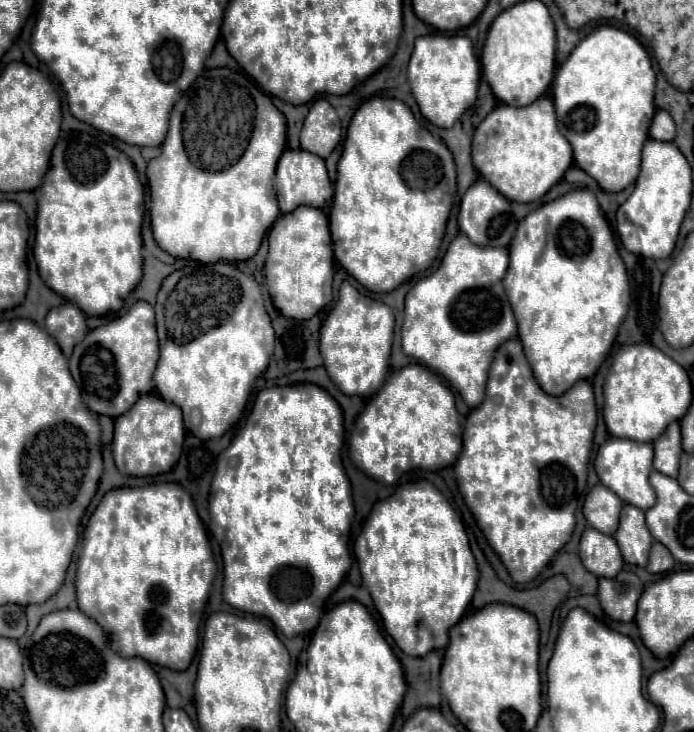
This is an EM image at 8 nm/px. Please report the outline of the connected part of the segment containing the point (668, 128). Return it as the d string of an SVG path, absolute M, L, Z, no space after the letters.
M657 111L653 125L649 129L649 137L657 141L673 141L675 139L675 123L667 111Z

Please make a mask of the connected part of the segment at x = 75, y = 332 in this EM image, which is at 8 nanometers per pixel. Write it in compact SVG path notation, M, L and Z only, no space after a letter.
M63 303L59 307L53 307L47 313L45 329L59 343L63 355L65 357L71 357L73 347L79 341L83 341L83 337L87 333L85 315L83 315L83 311L77 305Z

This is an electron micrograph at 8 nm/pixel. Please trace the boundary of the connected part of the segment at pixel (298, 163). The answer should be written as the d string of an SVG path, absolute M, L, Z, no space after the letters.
M285 149L283 151L283 155L277 163L273 185L275 185L275 191L277 191L279 209L282 214L291 213L299 205L309 205L309 207L323 209L333 199L333 185L331 185L329 175L327 175L325 161L321 157L315 157L313 153L303 151L303 149L297 149L297 151Z

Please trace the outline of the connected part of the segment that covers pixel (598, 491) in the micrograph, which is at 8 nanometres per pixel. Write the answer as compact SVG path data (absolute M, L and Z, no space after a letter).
M597 483L585 497L583 515L593 529L613 535L619 525L621 507L623 507L623 501L615 493L611 493L611 489Z

